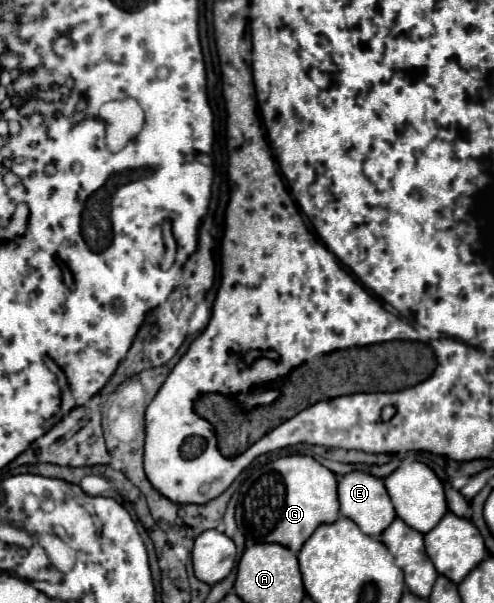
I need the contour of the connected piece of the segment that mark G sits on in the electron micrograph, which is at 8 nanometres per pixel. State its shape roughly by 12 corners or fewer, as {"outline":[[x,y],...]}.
{"outline":[[311,455],[269,461],[237,527],[291,551],[339,519],[337,477]]}

